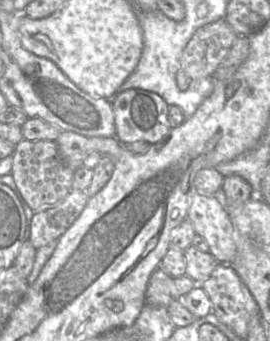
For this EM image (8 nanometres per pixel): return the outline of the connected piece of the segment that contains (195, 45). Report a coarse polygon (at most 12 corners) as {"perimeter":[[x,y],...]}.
{"perimeter":[[224,18],[182,52],[178,88],[212,77],[237,37]]}

